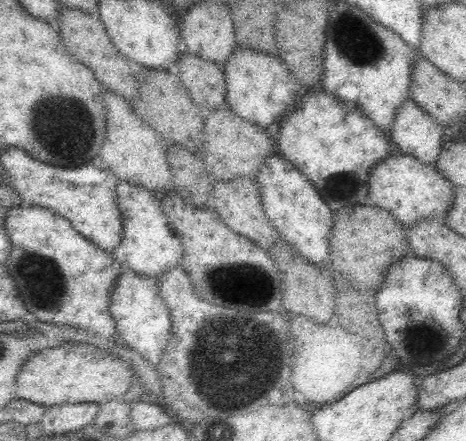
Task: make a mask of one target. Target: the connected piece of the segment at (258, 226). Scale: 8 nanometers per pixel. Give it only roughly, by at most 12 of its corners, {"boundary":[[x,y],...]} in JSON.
{"boundary":[[245,176],[217,183],[211,207],[231,231],[269,252],[280,234],[260,186]]}

